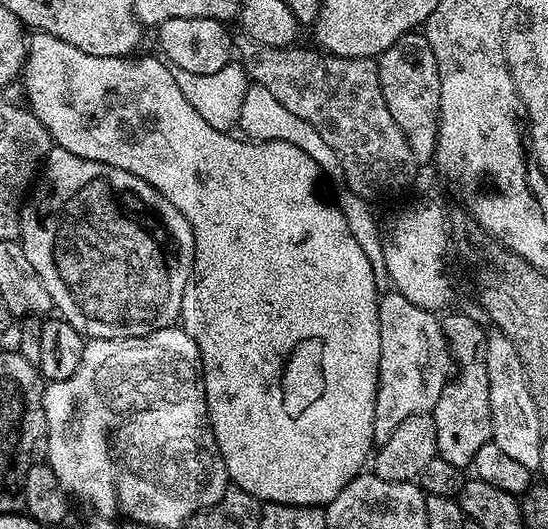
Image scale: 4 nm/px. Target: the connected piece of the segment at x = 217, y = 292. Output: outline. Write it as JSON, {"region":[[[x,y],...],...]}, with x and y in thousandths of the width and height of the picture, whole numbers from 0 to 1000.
{"region":[[[62,60],[49,78],[49,106],[42,125],[46,176],[53,181],[51,204],[75,227],[91,261],[109,280],[151,301],[195,308],[203,316],[239,323],[239,331],[254,331],[254,338],[288,357],[341,414],[352,439],[352,514],[334,550],[327,607],[363,656],[381,803],[389,809],[392,837],[403,854],[420,911],[478,951],[599,958],[619,928],[633,921],[633,913],[659,900],[684,849],[681,824],[693,705],[693,599],[688,586],[692,548],[684,543],[677,497],[662,467],[655,467],[641,444],[633,418],[615,397],[613,386],[591,388],[578,374],[582,321],[575,301],[568,301],[560,285],[522,267],[456,267],[423,250],[401,251],[385,242],[345,202],[341,180],[327,172],[316,130],[299,113],[250,106],[159,104],[159,96],[144,96],[144,89],[130,89],[130,81],[115,81],[100,66]]]}

